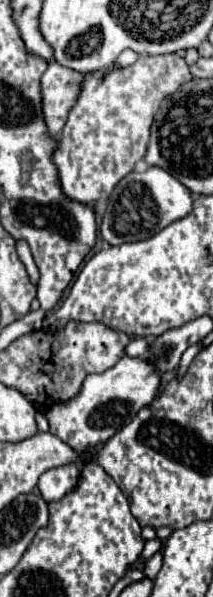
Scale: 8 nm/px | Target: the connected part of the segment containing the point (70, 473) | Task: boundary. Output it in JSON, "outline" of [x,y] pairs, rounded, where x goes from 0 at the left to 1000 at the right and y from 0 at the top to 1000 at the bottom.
{"outline":[[[338,774],[207,791],[188,797],[178,817],[216,841],[254,841],[254,838],[291,838],[319,824],[338,824],[347,814],[366,811],[366,801],[376,801],[376,784],[357,774]]]}

